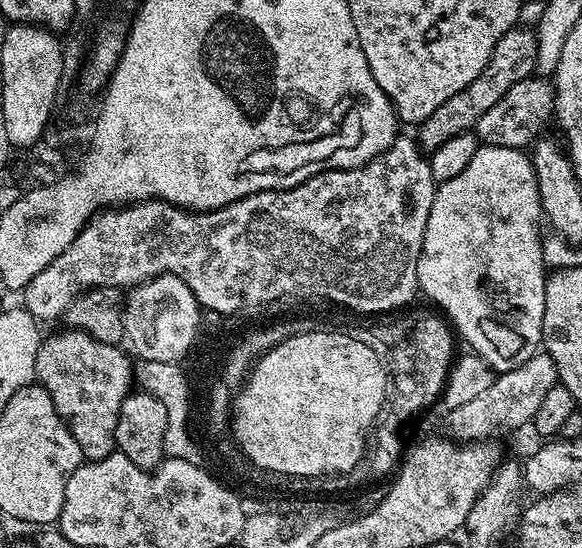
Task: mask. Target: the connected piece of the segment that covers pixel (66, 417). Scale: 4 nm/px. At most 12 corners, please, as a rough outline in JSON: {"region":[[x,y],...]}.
{"region":[[63,328],[38,347],[48,391],[86,461],[115,452],[136,369]]}

